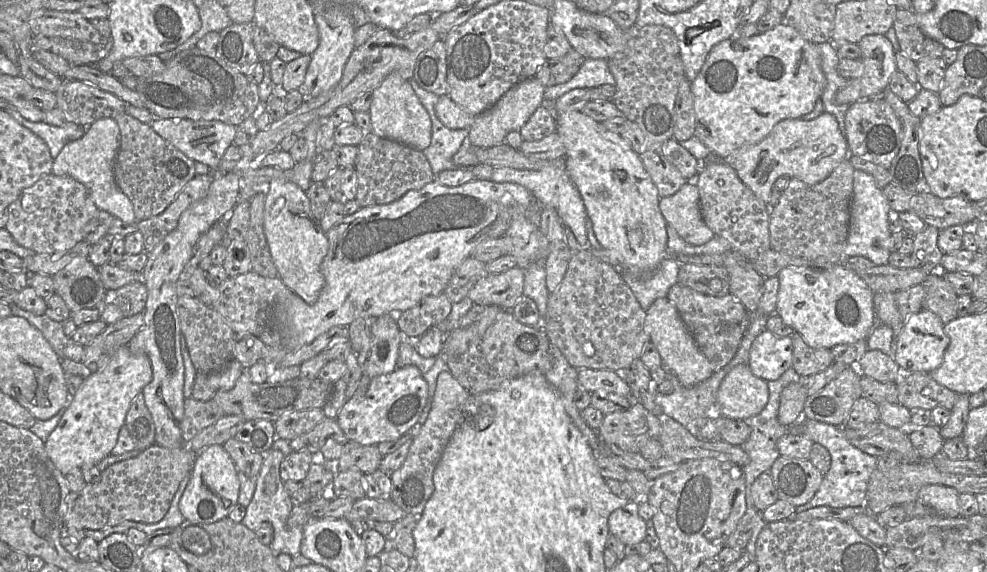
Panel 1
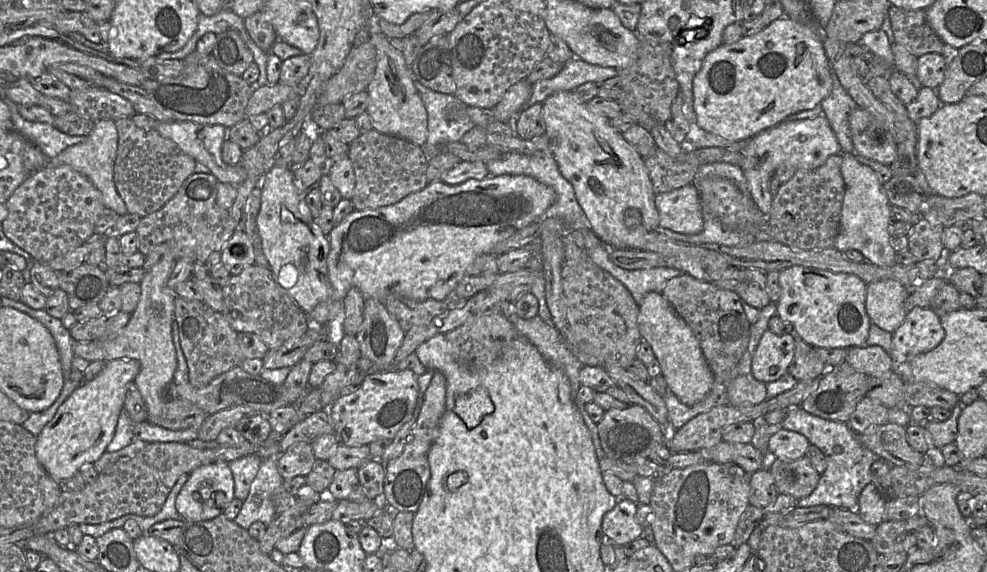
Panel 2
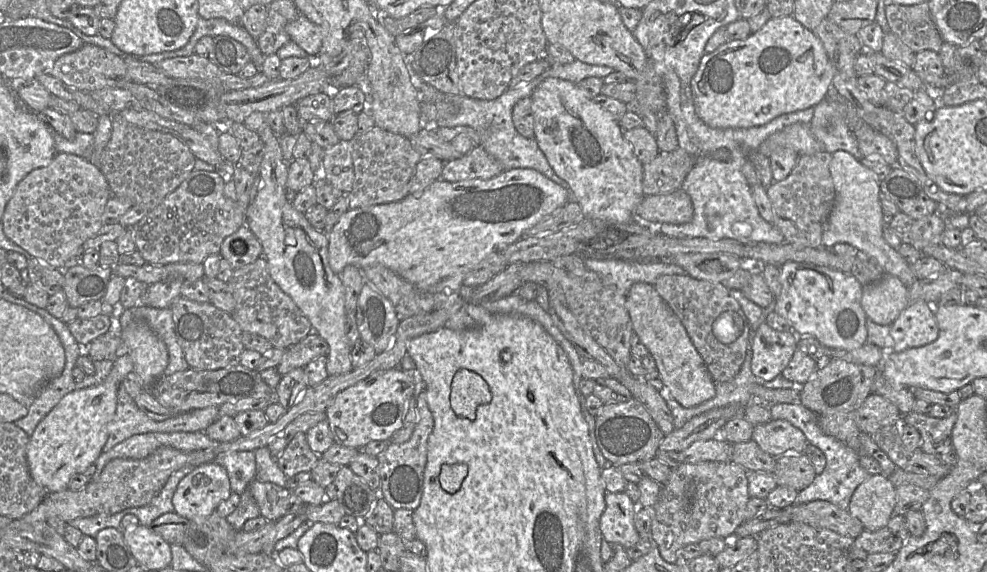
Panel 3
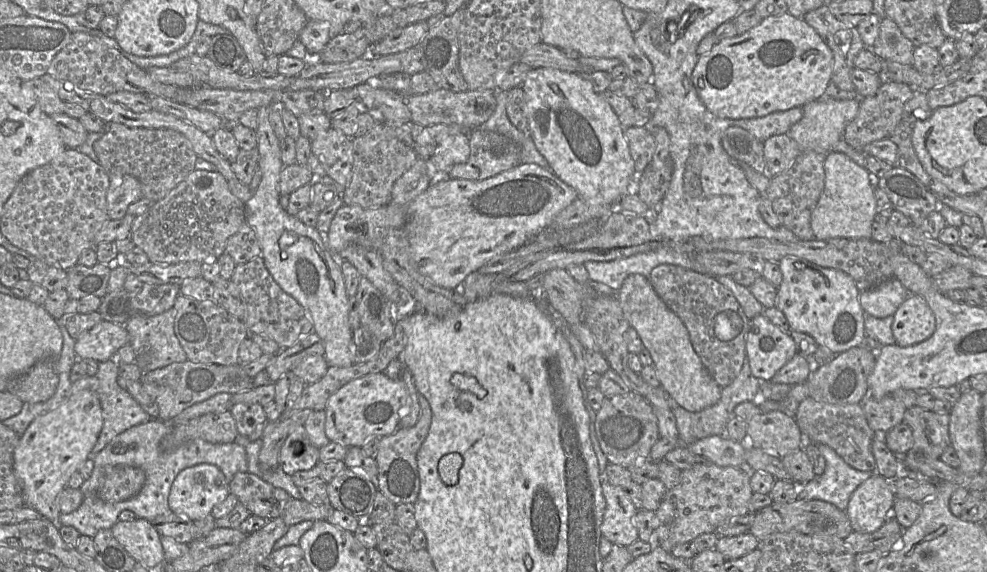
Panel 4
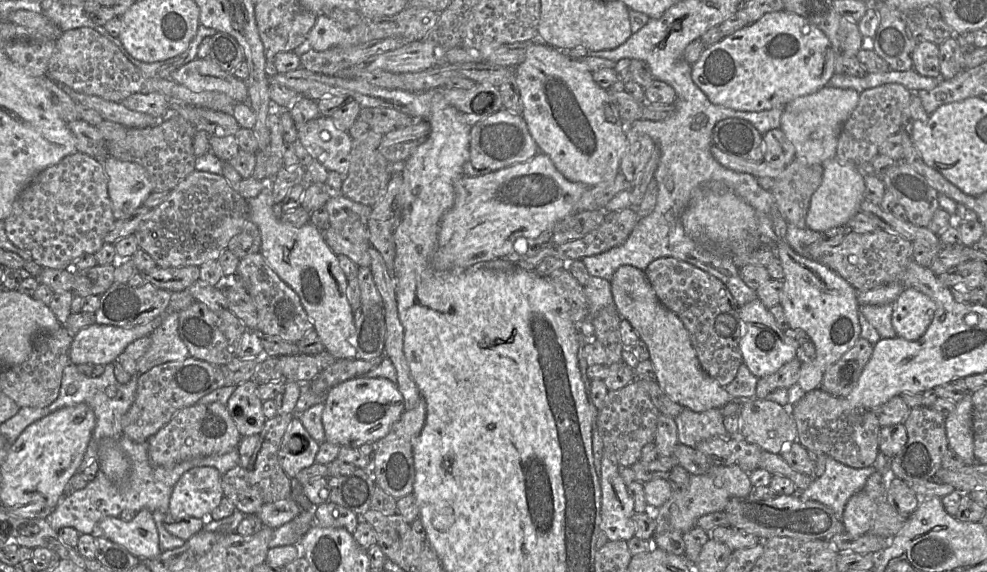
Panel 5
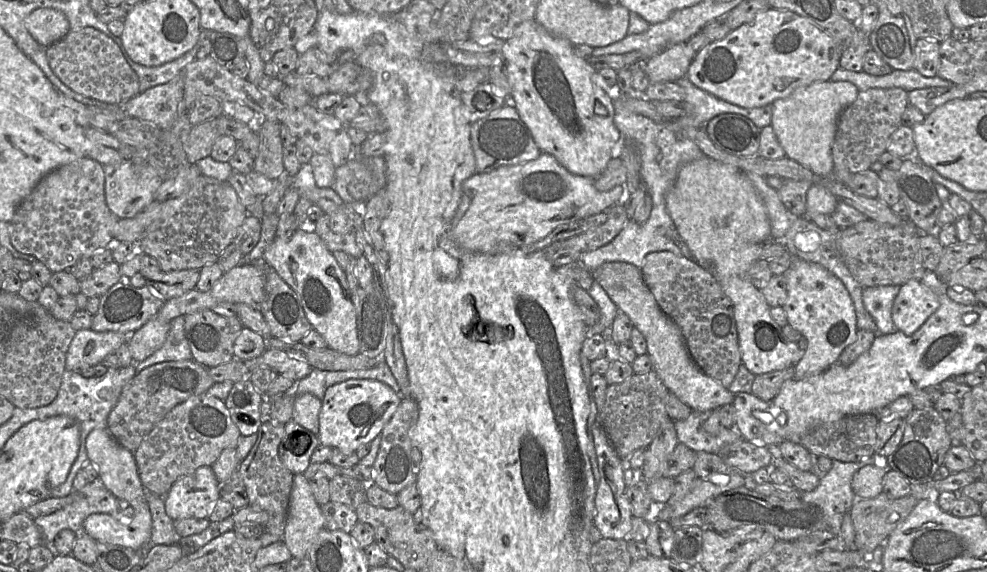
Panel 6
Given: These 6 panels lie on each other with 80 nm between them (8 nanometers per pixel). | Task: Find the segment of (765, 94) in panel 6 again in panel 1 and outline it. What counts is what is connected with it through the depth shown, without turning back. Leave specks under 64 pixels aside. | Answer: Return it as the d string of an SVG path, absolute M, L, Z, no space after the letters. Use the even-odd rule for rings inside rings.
M779 24L773 29L749 38L730 38L716 44L691 82L694 102L694 135L720 158L758 143L772 128L785 119L800 119L810 113L825 88L817 44L804 39L793 27Z

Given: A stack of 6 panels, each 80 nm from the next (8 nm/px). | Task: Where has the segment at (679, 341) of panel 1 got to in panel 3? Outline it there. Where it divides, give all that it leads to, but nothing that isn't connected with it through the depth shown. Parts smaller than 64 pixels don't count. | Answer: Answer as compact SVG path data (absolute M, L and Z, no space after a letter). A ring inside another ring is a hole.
M637 282L626 296L626 308L634 333L646 346L656 363L664 385L664 393L685 408L695 407L716 394L712 379L702 357L694 347L685 327L651 284Z

